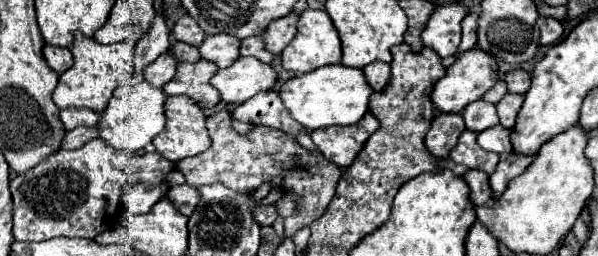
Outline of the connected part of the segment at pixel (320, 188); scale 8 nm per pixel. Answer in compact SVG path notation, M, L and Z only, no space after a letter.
M219 110L207 118L207 130L211 136L209 150L185 158L175 164L175 168L185 176L189 186L205 186L213 182L221 182L231 190L241 194L255 192L261 184L269 182L273 188L281 188L283 192L291 192L297 200L297 214L283 220L285 236L293 236L297 230L309 226L329 206L335 196L335 186L341 178L341 168L329 162L321 152L311 152L291 140L289 134L281 130L253 126L247 134L239 134L231 126L229 110Z

